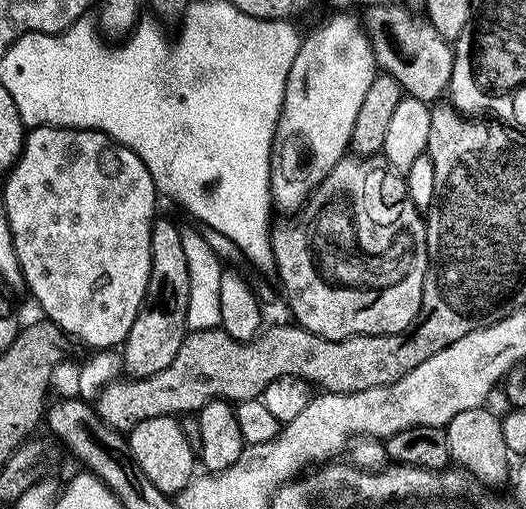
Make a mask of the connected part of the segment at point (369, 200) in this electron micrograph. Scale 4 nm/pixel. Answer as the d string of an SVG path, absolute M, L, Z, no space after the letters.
M342 166L334 167L325 177L316 191L311 193L310 202L319 206L319 211L312 205L302 208L294 216L292 223L276 222L271 237L271 248L275 250L275 271L279 275L279 283L287 294L287 303L295 314L294 322L304 327L309 333L319 335L322 339L348 339L354 335L396 335L406 331L407 326L417 317L423 304L423 289L427 286L427 224L425 215L407 192L407 180L402 174L388 173L380 179L343 179Z

